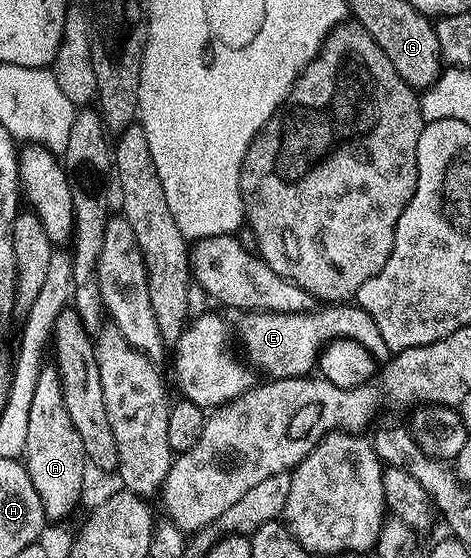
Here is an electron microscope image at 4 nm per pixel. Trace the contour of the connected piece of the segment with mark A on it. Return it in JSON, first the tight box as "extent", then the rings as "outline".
{"extent":[25,366,89,521],"outline":[[[45,366],[37,377],[37,386],[33,386],[25,463],[33,490],[37,490],[41,498],[44,517],[48,521],[65,519],[79,504],[79,495],[83,492],[83,471],[88,471],[89,465],[81,438],[73,428],[69,410],[65,408],[61,378],[54,366]]]}

